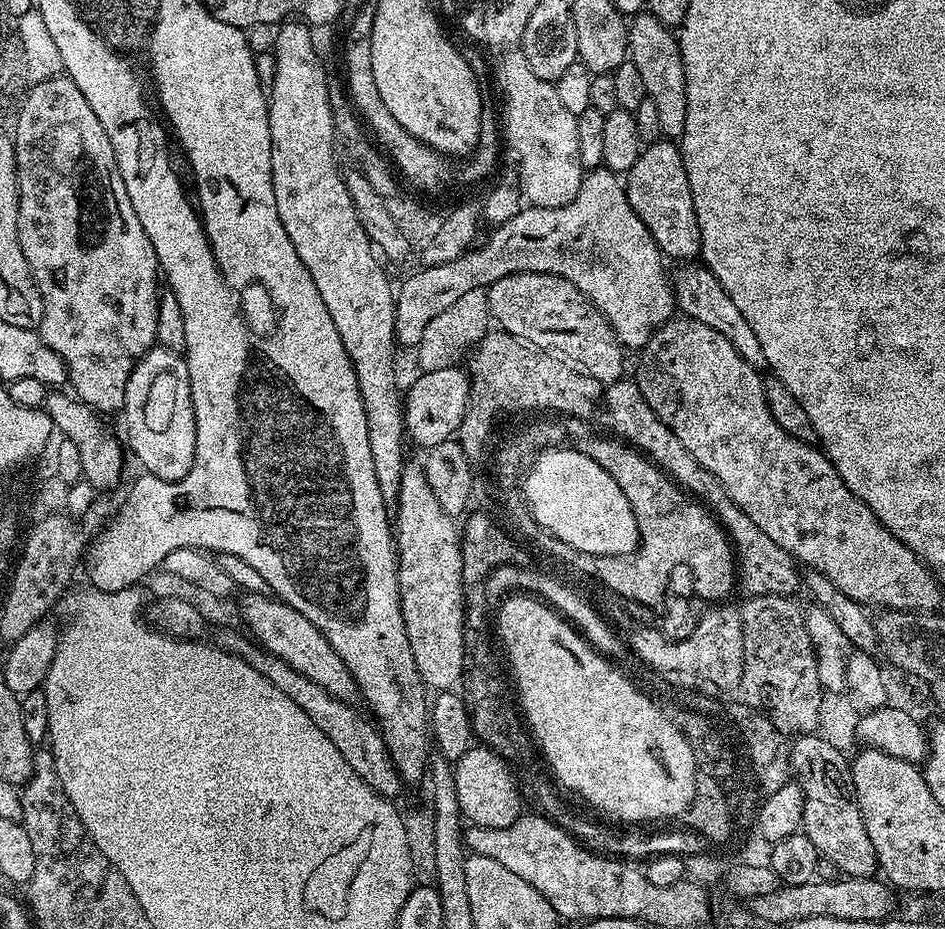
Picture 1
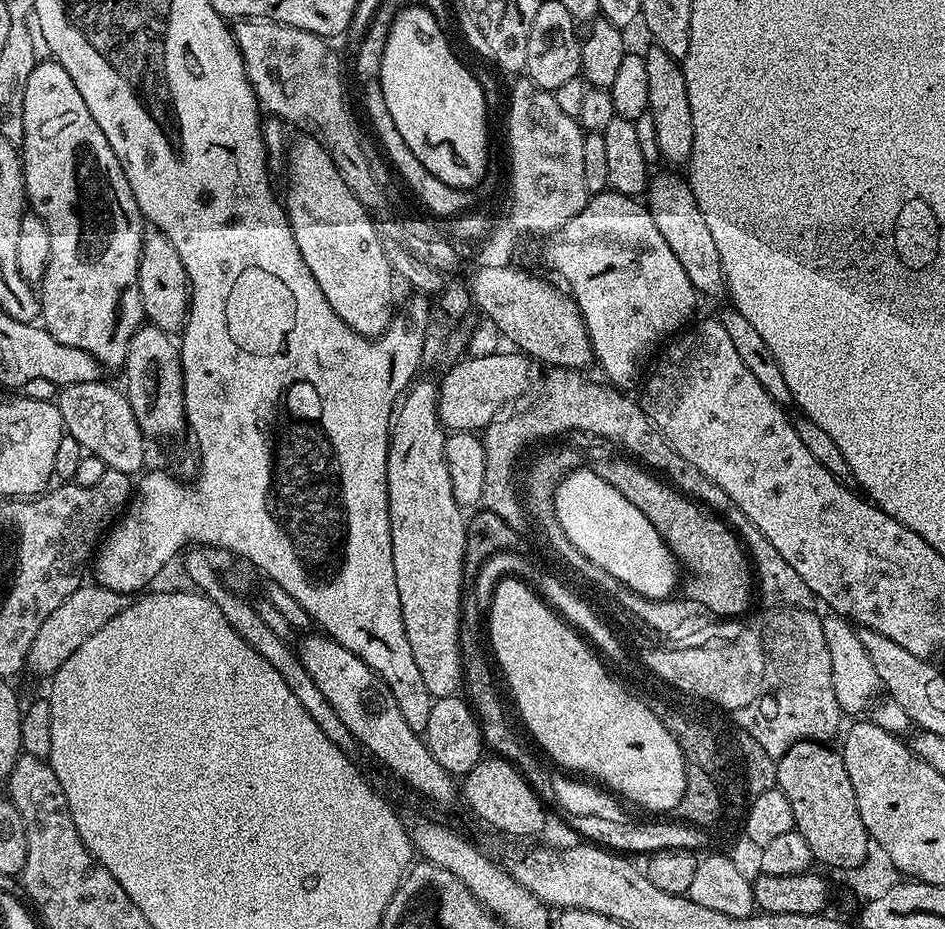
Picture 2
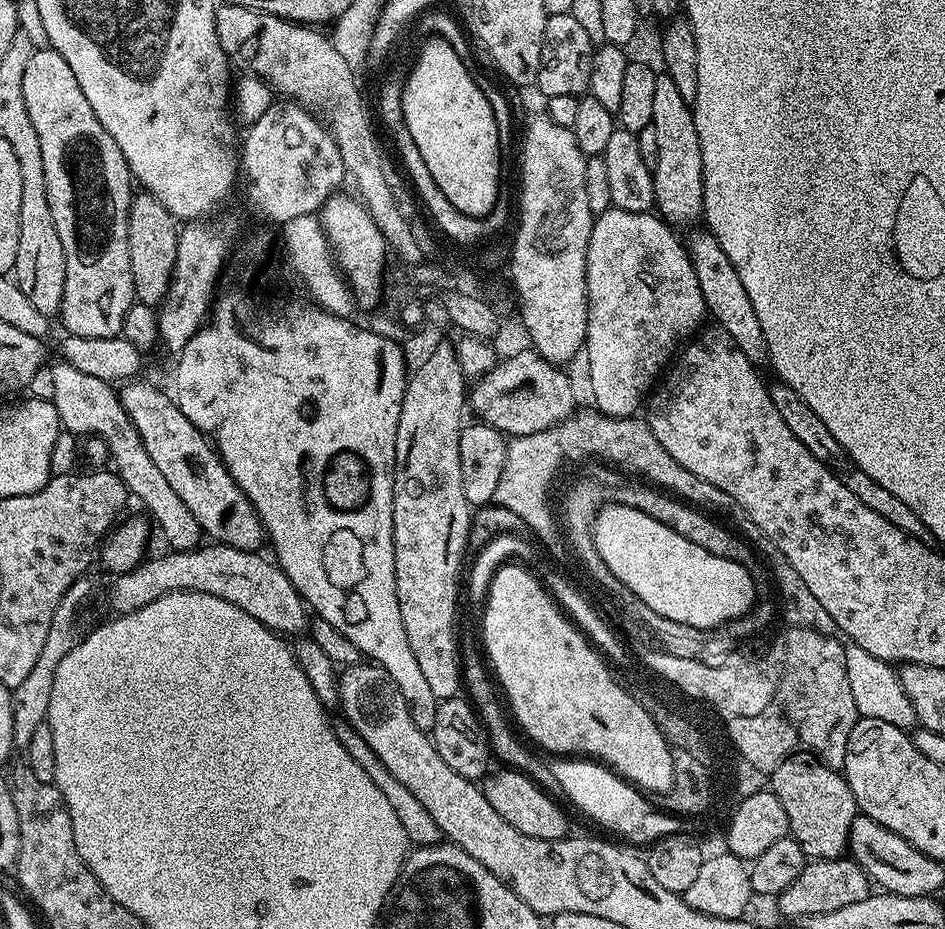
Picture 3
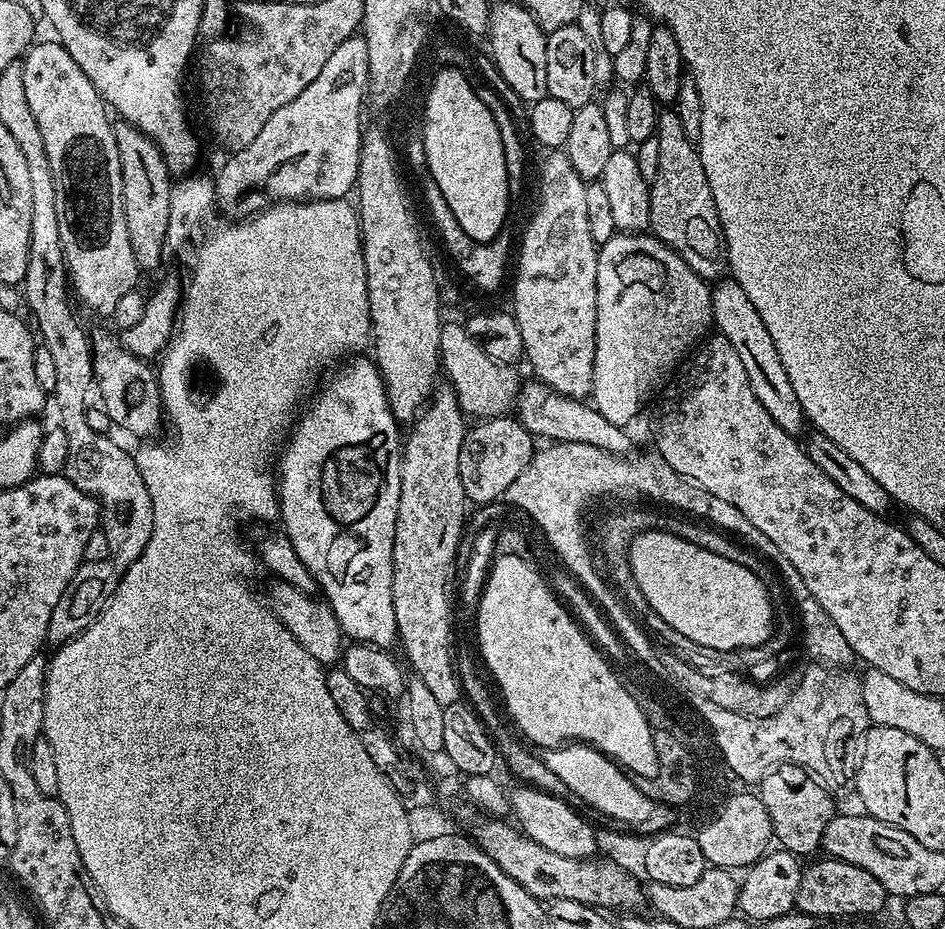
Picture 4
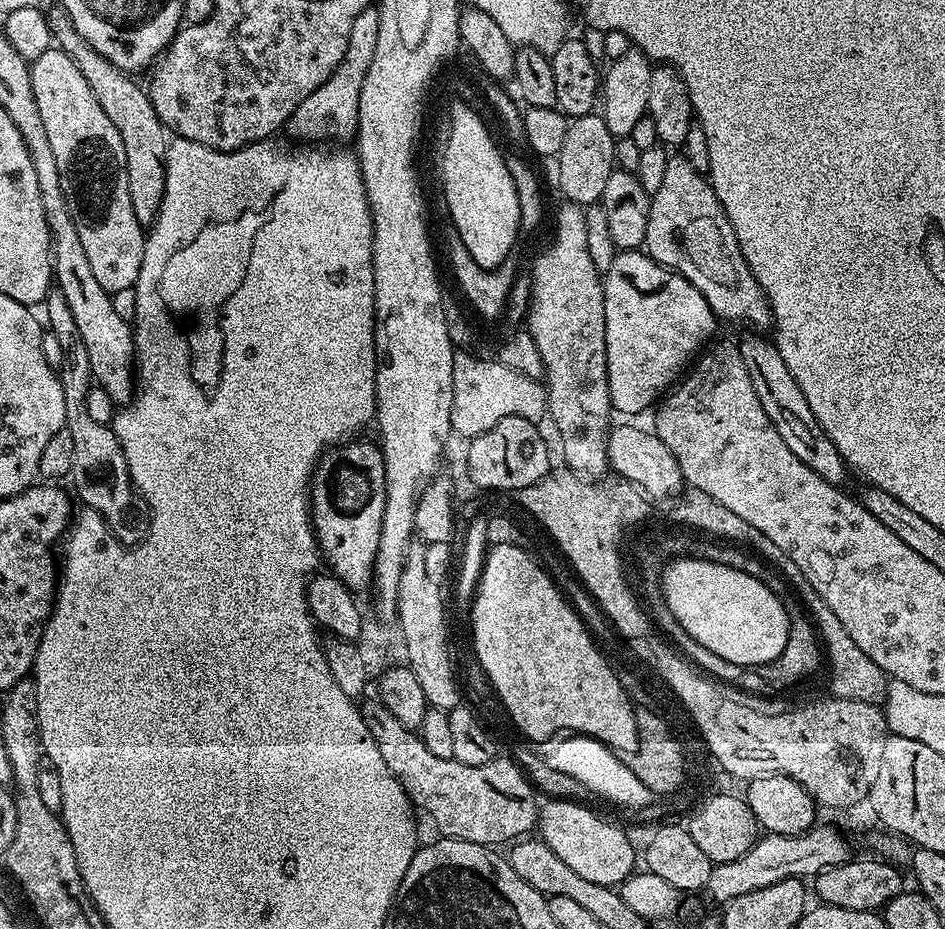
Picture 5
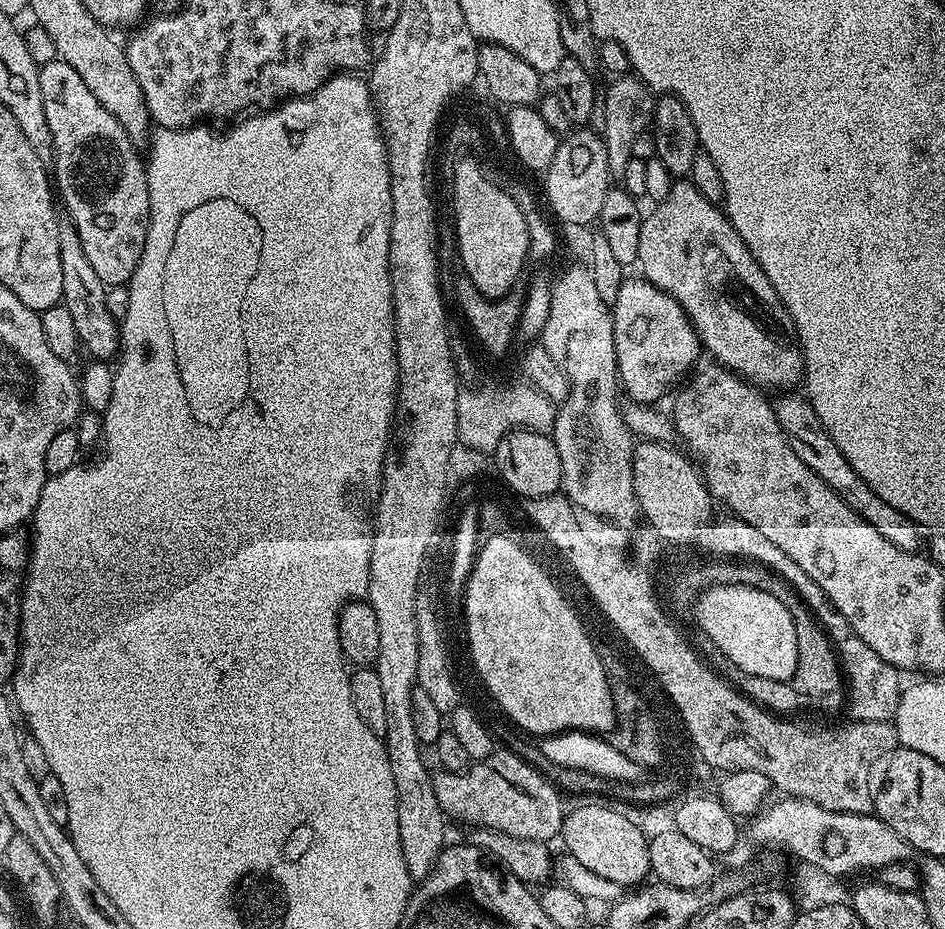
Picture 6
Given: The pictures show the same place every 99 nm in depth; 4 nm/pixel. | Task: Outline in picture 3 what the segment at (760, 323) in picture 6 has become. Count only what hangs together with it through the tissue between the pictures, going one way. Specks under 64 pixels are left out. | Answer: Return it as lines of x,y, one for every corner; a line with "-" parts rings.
666,74
657,75
650,127
658,141
658,158
652,168
655,211
672,226
699,221
704,210
702,146
698,146
698,130
694,130
692,105
689,100
682,98
678,86
674,86

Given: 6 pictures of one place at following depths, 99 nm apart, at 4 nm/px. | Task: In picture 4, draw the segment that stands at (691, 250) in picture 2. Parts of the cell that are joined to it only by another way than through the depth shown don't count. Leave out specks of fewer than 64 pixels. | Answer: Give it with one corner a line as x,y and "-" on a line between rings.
717,279
711,285
711,289
712,322
715,331
724,336
726,342
730,342
730,346
734,346
734,351
746,370
746,378
750,378
750,386
758,397
758,402
766,406
766,414
770,414
770,418
774,418
774,422
778,422
782,430
786,430
791,436
799,437
806,428
802,402
798,402
798,394
794,394
794,386
790,386
786,366
782,366
782,358
770,338
770,330
766,330
766,322
758,318
758,310
754,310
754,302
750,302
746,290
742,290
742,286
738,286
736,280

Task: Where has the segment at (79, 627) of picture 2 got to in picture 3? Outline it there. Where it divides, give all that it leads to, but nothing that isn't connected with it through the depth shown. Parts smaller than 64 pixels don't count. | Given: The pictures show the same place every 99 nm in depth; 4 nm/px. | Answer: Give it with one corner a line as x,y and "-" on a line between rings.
205,543
192,551
168,550
165,556
145,559
134,570
123,573
112,588
108,600
113,613
133,612
142,606
150,606
158,598
171,592
205,592
214,594
226,602
234,602
238,610
246,610
250,618
258,618
273,633
295,638
310,624
310,609
298,594
298,590
286,578
280,565
268,560
260,552
238,550
234,546

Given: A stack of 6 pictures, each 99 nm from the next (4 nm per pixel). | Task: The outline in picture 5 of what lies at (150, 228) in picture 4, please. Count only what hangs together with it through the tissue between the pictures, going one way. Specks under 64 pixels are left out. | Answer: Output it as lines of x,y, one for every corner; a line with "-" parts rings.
52,6
52,9
47,9
46,15
55,47
61,48
72,59
74,66
82,70
82,78
86,78
94,98
98,98
98,106
106,110
106,118
114,122
114,130
118,130
118,135
122,137
122,150
126,150
126,182
130,186
128,201
134,206
136,223
150,226
156,221
162,206
162,194
166,190
169,133
158,118
147,91
141,85
139,88
129,73
102,58
102,54
98,54
98,50
94,50
94,46
90,46
78,30
74,30
74,22
70,22
66,10

